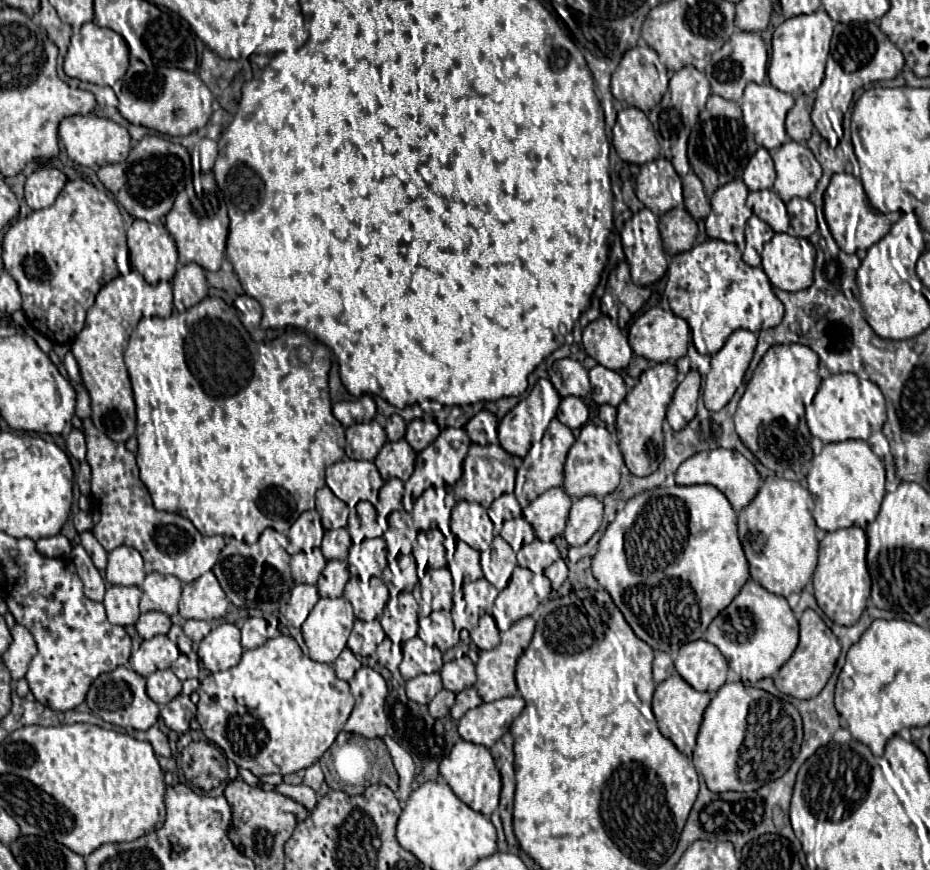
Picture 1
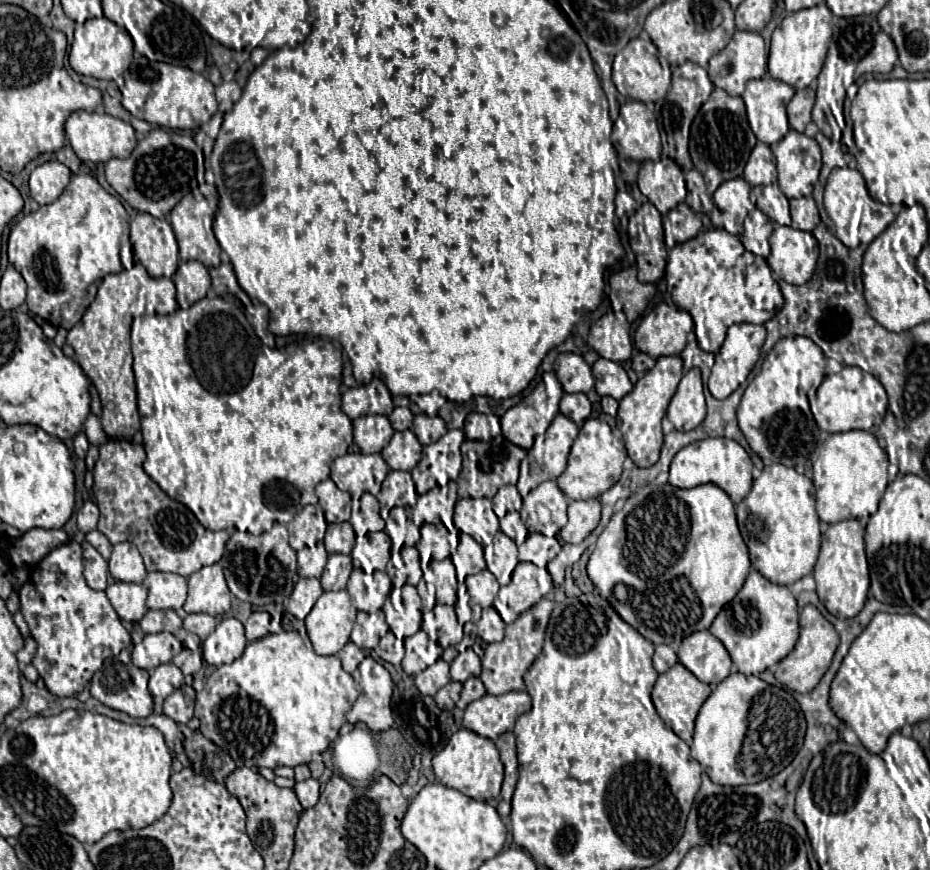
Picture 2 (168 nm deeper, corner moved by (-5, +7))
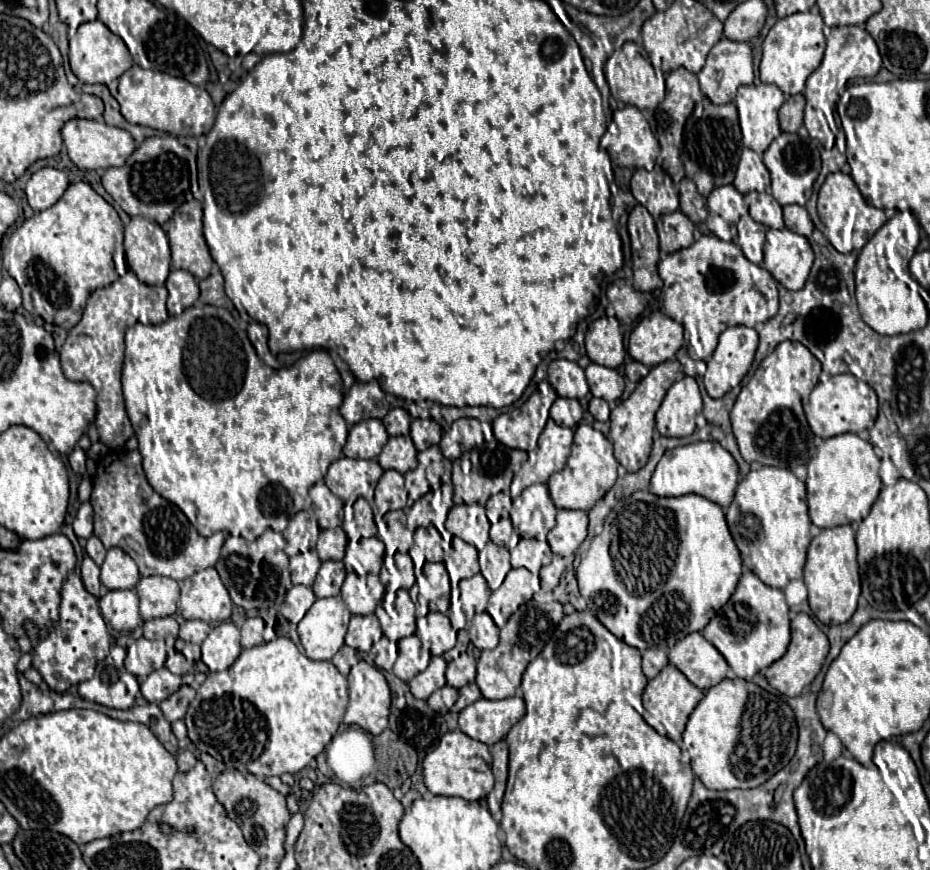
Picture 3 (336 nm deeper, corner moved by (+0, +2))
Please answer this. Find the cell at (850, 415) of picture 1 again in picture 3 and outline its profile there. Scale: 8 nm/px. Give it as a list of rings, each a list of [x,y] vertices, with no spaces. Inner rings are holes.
[[[837,374],[831,376],[825,382],[819,382],[809,398],[811,404],[811,414],[806,414],[808,424],[815,436],[821,438],[831,438],[831,436],[839,436],[845,432],[863,432],[869,426],[873,426],[875,418],[877,418],[877,394],[875,390],[861,382],[857,384],[857,378],[853,374]]]

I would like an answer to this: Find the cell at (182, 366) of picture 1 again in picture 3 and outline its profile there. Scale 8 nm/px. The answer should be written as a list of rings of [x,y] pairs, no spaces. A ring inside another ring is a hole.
[[[209,304],[191,306],[181,316],[169,318],[163,324],[143,326],[137,322],[135,326],[127,330],[125,346],[127,348],[125,348],[125,366],[123,366],[123,396],[125,396],[125,406],[133,424],[135,437],[139,440],[139,452],[143,456],[143,470],[153,490],[165,500],[177,504],[201,536],[213,536],[219,530],[227,530],[231,536],[243,536],[245,540],[255,540],[267,528],[283,532],[289,520],[297,512],[311,508],[311,502],[307,496],[309,488],[315,482],[323,480],[331,462],[341,458],[341,452],[347,440],[347,424],[339,414],[339,406],[343,402],[343,382],[331,356],[325,350],[309,352],[307,356],[297,360],[291,368],[273,370],[259,360],[253,344],[247,338],[247,332],[237,326],[229,310],[209,306]]]

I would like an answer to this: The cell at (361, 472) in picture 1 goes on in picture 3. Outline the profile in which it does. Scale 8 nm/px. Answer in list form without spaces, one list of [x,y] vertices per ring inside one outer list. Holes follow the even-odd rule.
[[[339,458],[329,466],[325,474],[327,488],[339,496],[345,504],[345,512],[351,510],[357,498],[373,500],[373,490],[383,474],[377,460],[361,460],[353,458]]]

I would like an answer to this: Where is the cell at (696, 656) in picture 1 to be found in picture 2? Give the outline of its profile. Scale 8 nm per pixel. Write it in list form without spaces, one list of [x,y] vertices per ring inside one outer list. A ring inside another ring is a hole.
[[[698,631],[686,637],[680,645],[678,659],[700,681],[714,685],[724,681],[732,667],[726,647],[710,631]]]

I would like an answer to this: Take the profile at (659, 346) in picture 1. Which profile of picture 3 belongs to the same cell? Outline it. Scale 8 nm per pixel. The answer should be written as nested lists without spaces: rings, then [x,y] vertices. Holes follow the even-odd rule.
[[[661,312],[643,318],[629,336],[627,352],[645,366],[657,366],[675,358],[683,344],[683,326]]]

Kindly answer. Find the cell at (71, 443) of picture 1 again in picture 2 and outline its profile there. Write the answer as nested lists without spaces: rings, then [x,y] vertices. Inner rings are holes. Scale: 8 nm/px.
[[[78,433],[76,437],[74,437],[74,442],[73,442],[73,449],[74,449],[74,454],[78,455],[80,459],[84,459],[86,457],[86,451],[88,451],[88,439],[86,439],[86,435],[84,433]]]

